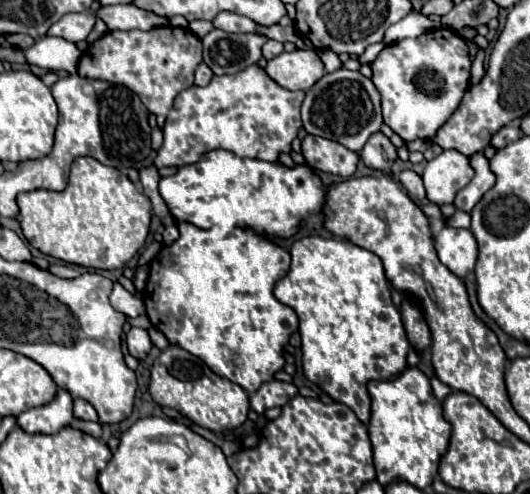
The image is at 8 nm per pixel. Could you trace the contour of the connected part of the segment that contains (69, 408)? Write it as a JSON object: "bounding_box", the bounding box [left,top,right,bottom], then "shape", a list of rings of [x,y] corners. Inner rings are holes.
{"bounding_box":[17,388,75,434],"shape":[[[59,388],[57,396],[37,408],[29,408],[27,412],[17,416],[17,422],[27,432],[43,432],[43,434],[55,434],[63,426],[71,424],[75,420],[73,416],[73,398],[67,390]]]}

